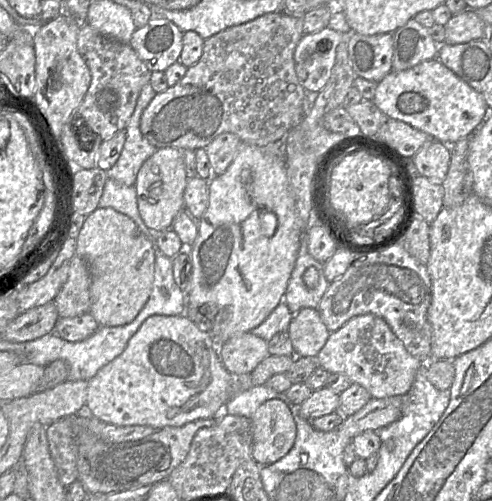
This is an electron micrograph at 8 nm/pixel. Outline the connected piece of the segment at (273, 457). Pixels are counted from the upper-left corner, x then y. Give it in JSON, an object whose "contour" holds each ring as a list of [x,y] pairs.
{"contour":[[[280,399],[262,403],[252,419],[252,458],[260,465],[275,463],[293,447],[296,423],[291,410]]]}

